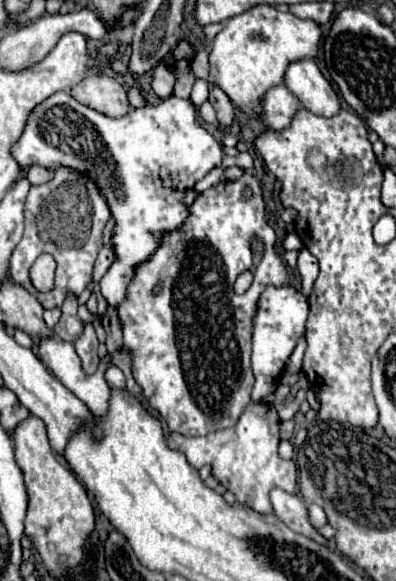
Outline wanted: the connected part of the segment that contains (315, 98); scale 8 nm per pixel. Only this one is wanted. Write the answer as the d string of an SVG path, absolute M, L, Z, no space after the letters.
M313 59L291 61L285 71L285 87L315 115L335 115L339 99L331 83L321 75Z

